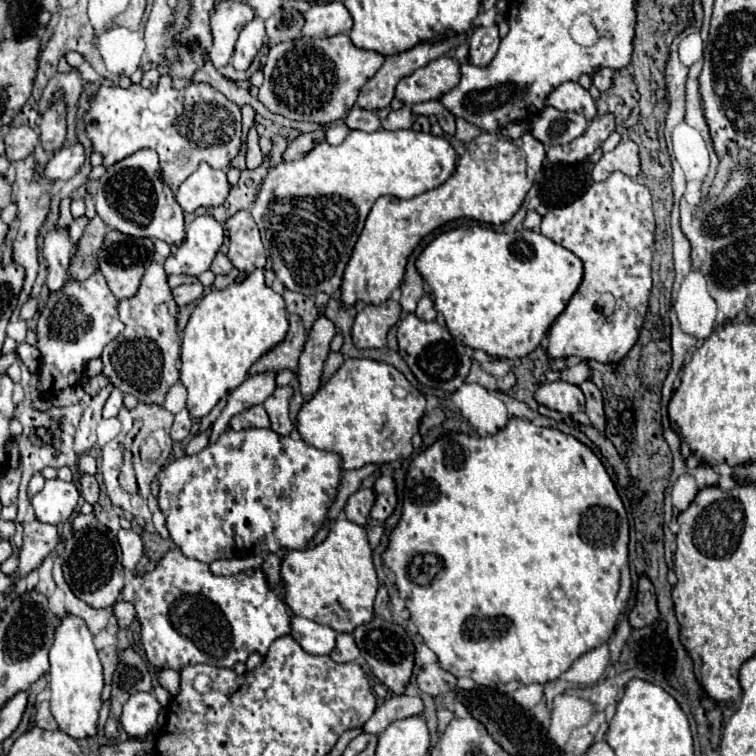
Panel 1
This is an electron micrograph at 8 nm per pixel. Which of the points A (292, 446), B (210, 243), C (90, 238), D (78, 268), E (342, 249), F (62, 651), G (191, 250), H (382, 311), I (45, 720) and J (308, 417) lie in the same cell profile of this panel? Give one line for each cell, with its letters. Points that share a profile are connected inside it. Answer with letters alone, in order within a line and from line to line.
A
B G
C D
E
F
H
I
J

